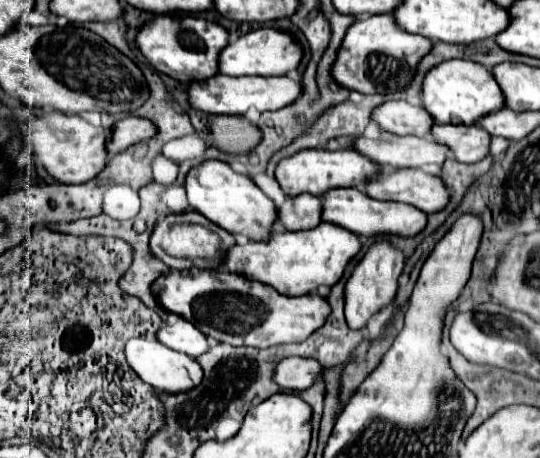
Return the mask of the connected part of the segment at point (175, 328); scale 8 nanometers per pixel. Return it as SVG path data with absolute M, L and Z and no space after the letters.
M178 316L172 320L164 320L156 338L164 346L178 350L178 352L184 352L192 358L196 358L208 350L206 336L198 328L194 328L194 324L182 322L182 318L178 318Z

